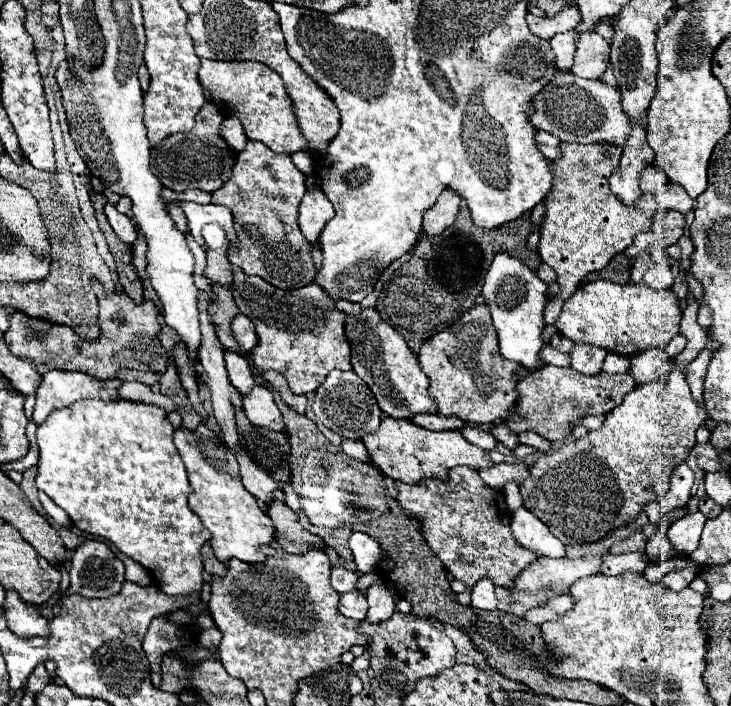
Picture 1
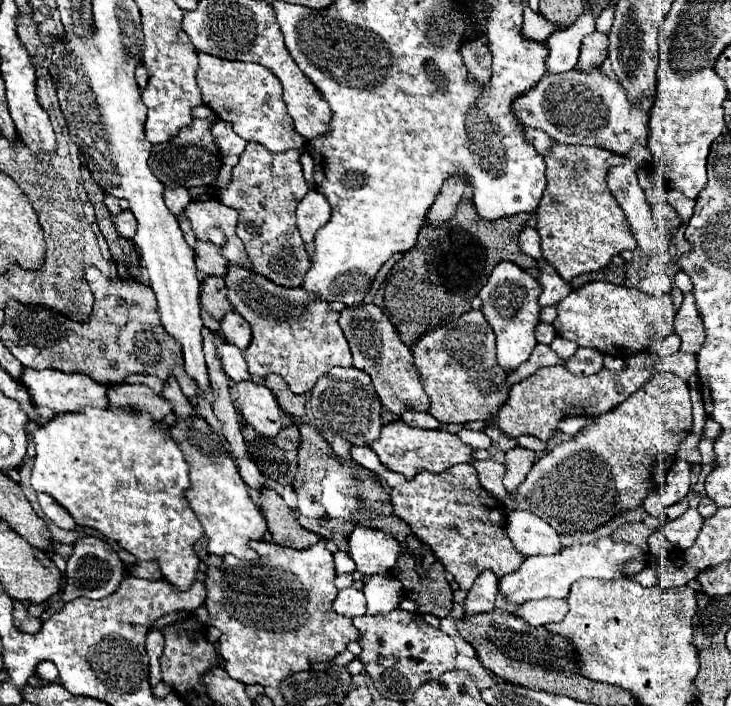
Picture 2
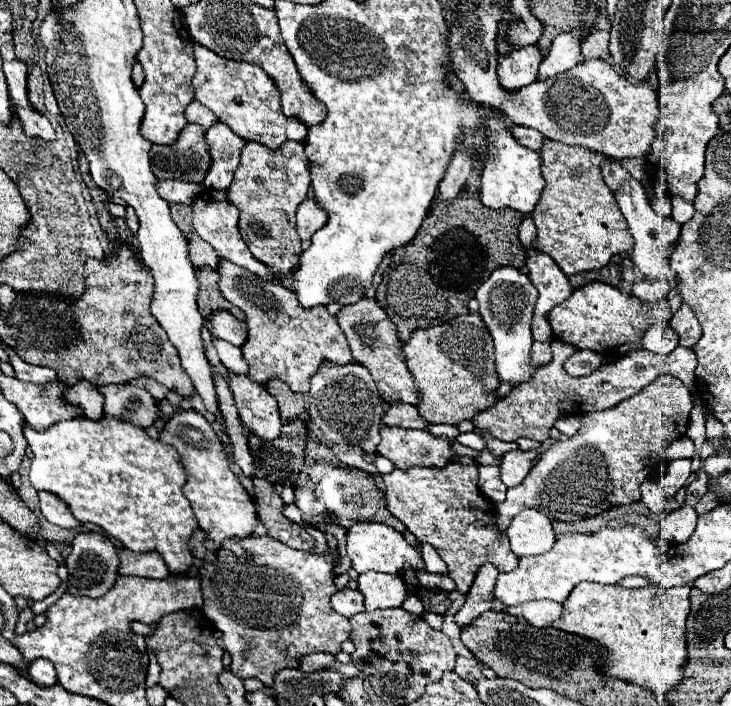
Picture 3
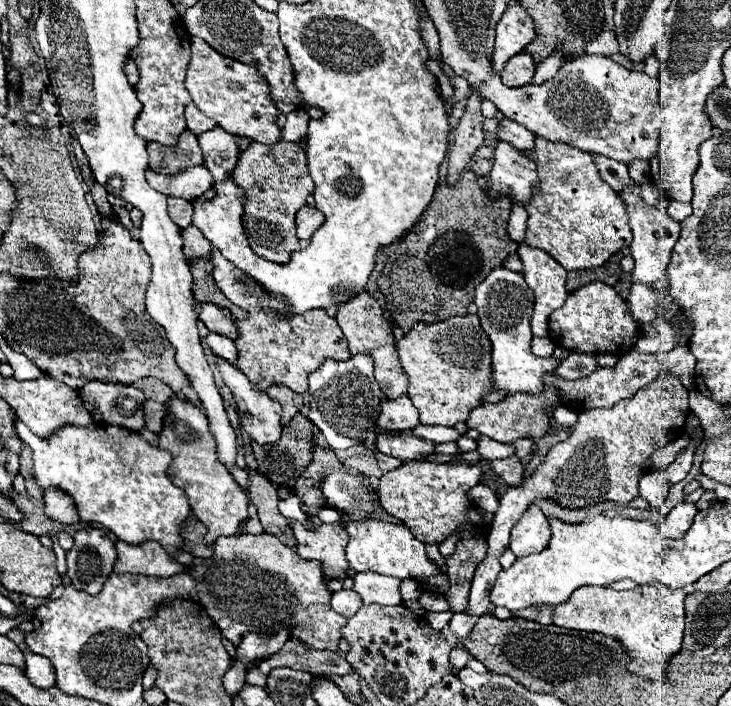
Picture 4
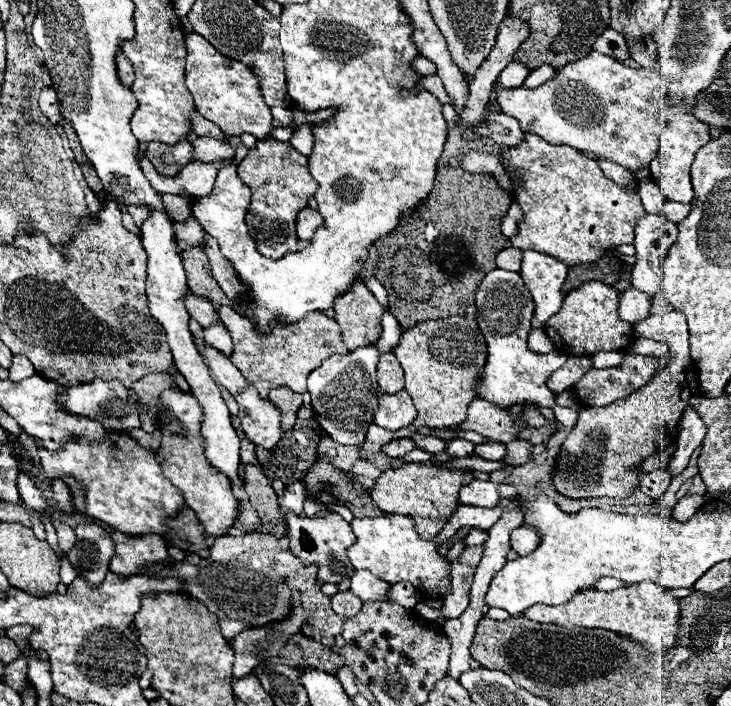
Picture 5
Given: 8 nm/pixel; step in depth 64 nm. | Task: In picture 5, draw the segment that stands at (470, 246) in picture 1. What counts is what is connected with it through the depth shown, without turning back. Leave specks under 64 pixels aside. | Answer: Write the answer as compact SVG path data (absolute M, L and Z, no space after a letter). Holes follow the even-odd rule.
M438 166L432 192L414 208L412 214L402 216L396 230L380 238L374 246L380 254L376 278L388 290L388 312L396 316L404 330L422 320L438 320L448 316L464 316L464 310L474 304L474 294L482 278L496 268L494 256L510 246L510 240L500 232L500 220L506 216L512 198L504 192L494 176L468 174L462 168Z

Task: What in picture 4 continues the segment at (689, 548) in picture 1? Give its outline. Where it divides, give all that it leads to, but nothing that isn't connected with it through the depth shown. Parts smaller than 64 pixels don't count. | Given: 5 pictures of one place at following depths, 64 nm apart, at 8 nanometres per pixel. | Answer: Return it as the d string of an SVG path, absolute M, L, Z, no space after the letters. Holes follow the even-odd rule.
M680 502L678 506L674 506L670 510L670 514L664 520L660 520L664 536L668 536L668 538L682 536L690 528L696 512L698 512L698 508L694 502Z

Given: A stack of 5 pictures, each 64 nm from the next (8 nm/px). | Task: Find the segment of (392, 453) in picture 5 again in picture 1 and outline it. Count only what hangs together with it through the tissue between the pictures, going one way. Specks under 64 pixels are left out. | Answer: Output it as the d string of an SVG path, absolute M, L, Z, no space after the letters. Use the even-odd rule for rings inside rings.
M384 418L380 424L380 430L376 434L366 434L362 442L368 448L372 462L382 470L384 476L402 480L406 484L416 484L424 476L444 480L448 476L448 470L454 466L470 466L474 470L480 470L492 464L486 452L466 442L458 430L432 432L404 418L402 420Z

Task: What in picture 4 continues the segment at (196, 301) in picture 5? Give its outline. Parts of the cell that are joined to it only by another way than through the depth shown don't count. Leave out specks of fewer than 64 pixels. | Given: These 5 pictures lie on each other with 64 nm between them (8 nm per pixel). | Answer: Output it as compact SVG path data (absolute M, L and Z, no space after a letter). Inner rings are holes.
M198 304L196 306L196 314L198 318L206 324L206 328L210 332L218 332L218 334L224 334L228 338L236 338L236 326L232 320L228 320L218 306L214 304Z

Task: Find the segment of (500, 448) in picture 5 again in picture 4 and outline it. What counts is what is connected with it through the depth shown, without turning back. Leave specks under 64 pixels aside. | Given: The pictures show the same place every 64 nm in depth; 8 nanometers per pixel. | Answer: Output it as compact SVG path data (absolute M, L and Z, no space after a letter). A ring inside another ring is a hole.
M480 436L480 440L478 440L478 452L480 452L480 456L484 460L500 460L500 458L512 456L514 448L512 448L512 444L502 444L502 442L490 440L488 436Z

